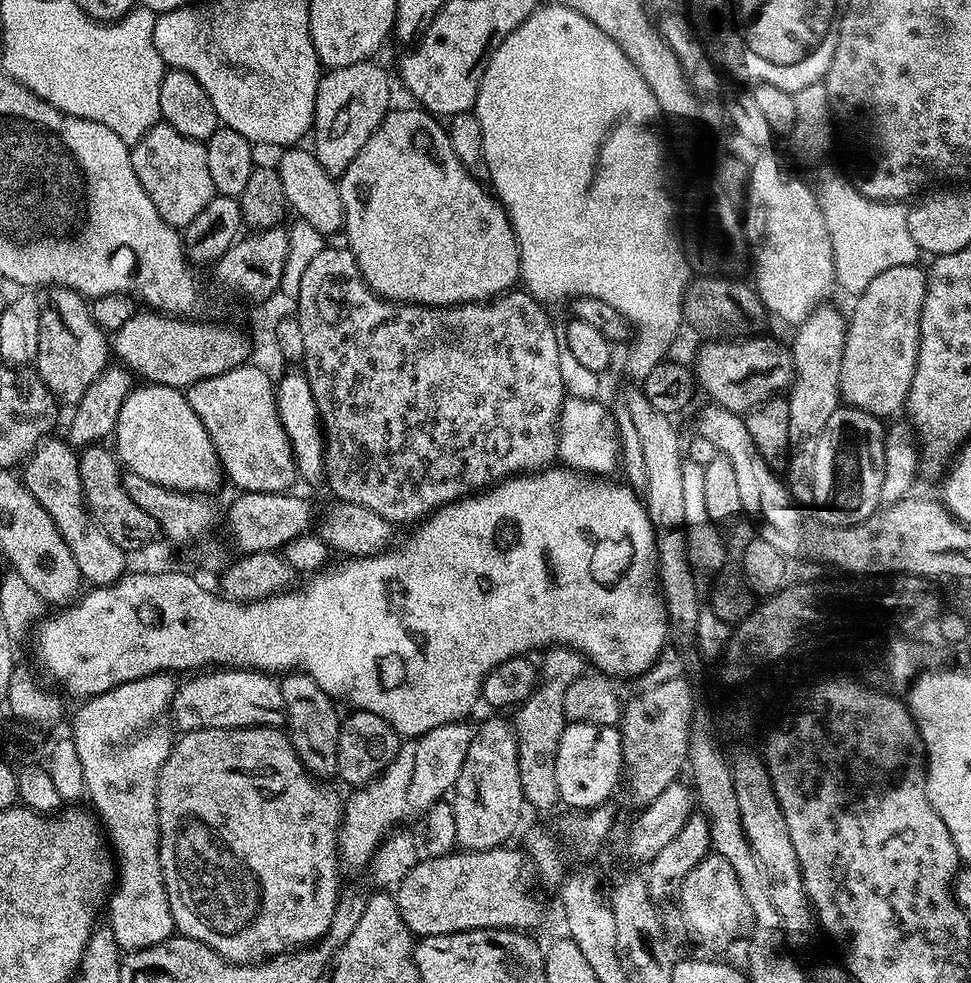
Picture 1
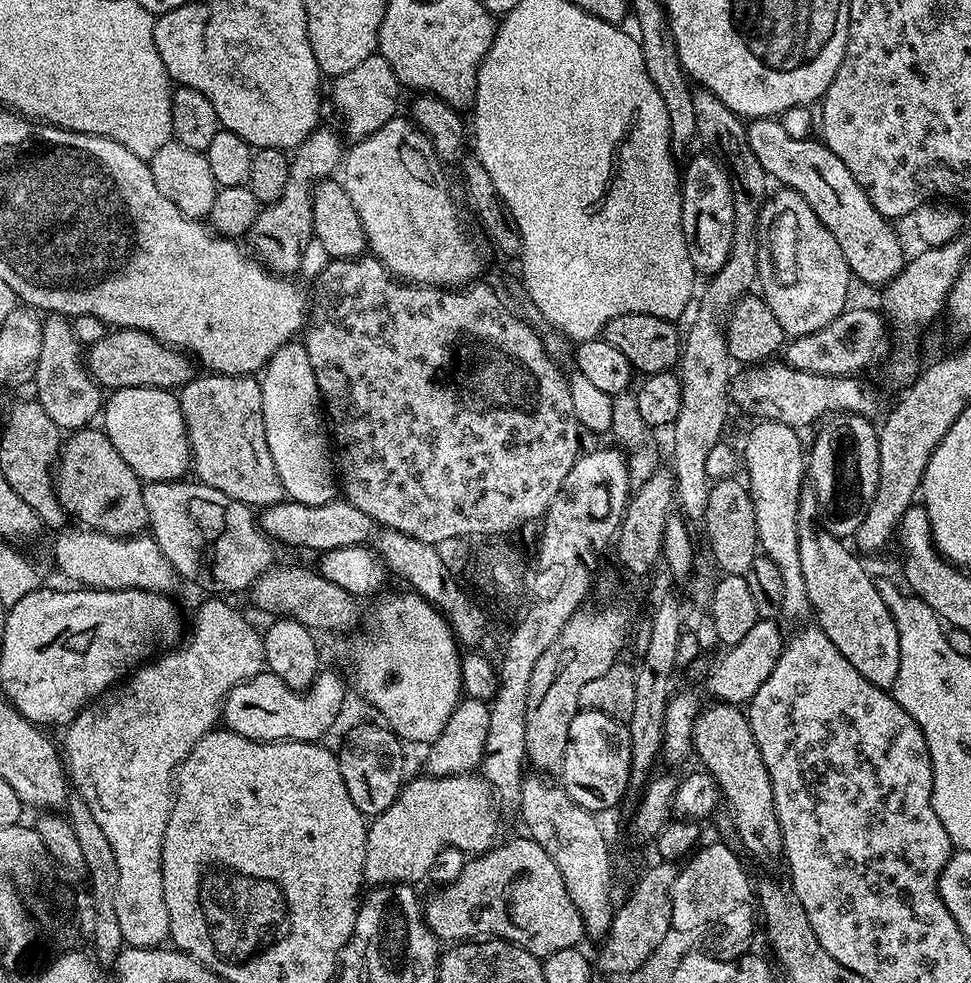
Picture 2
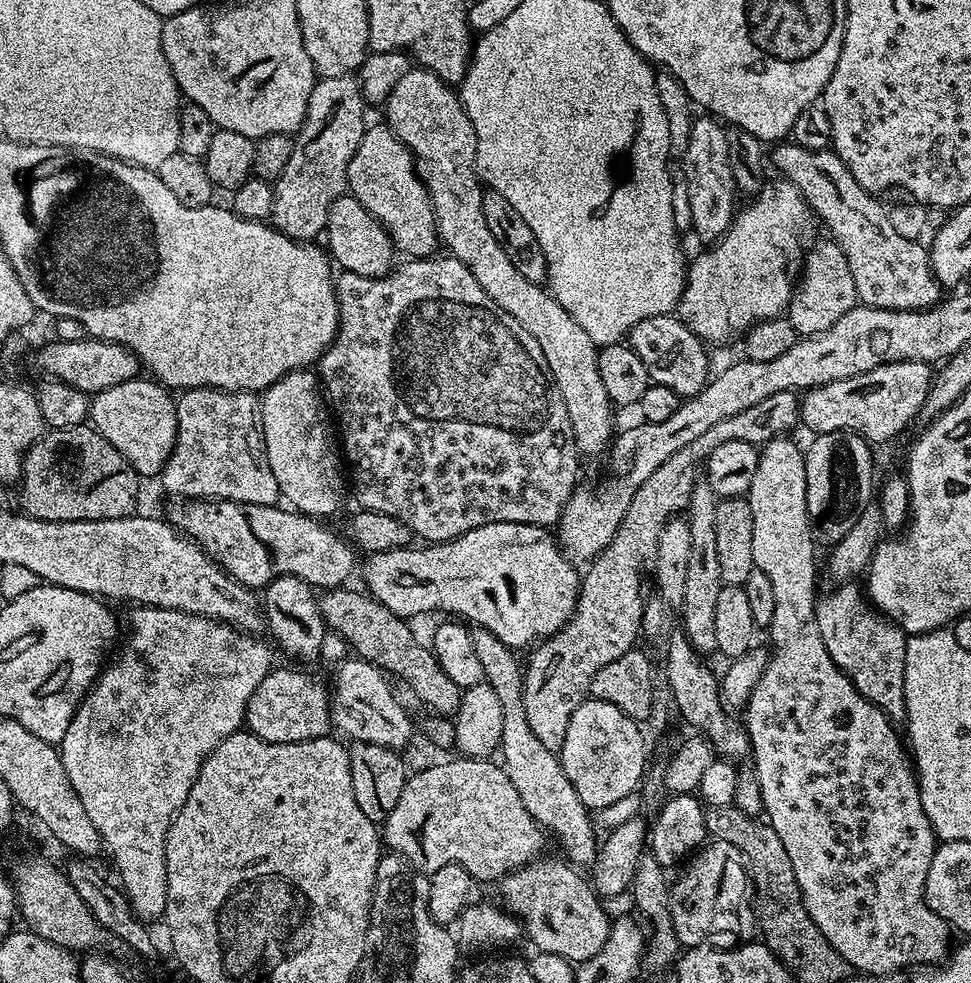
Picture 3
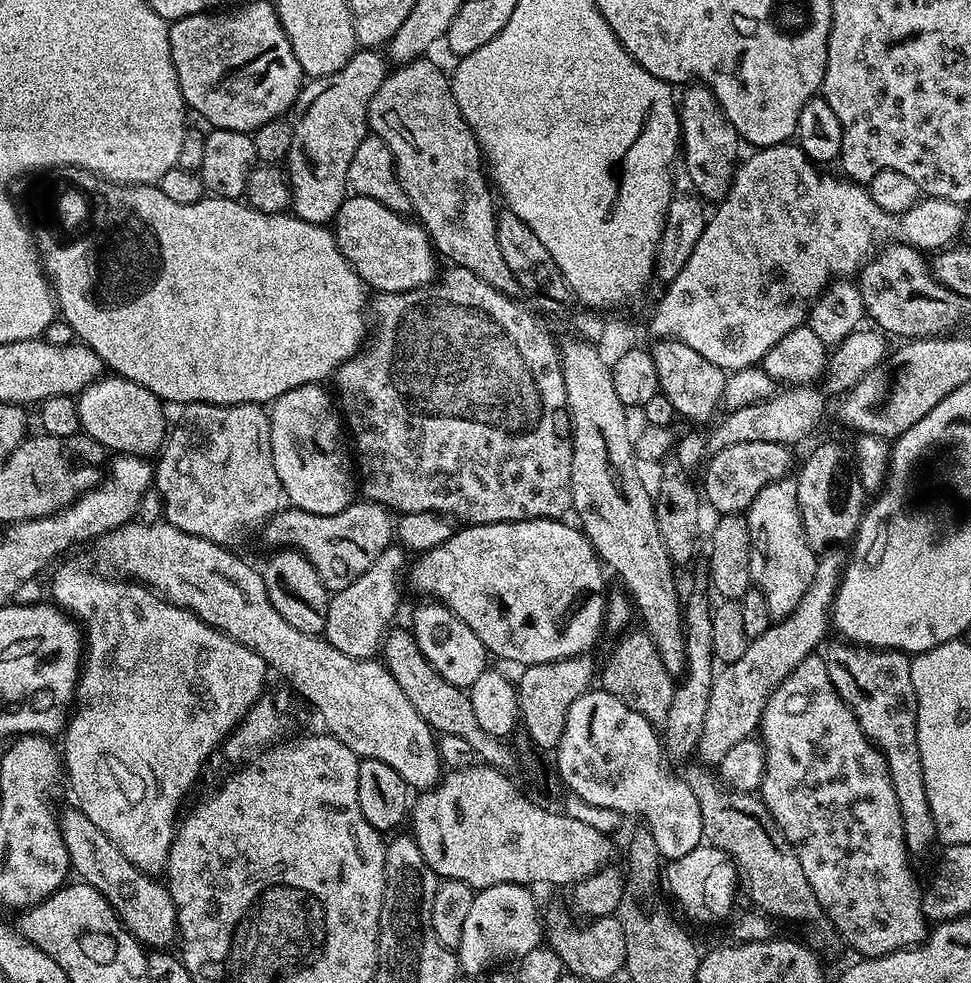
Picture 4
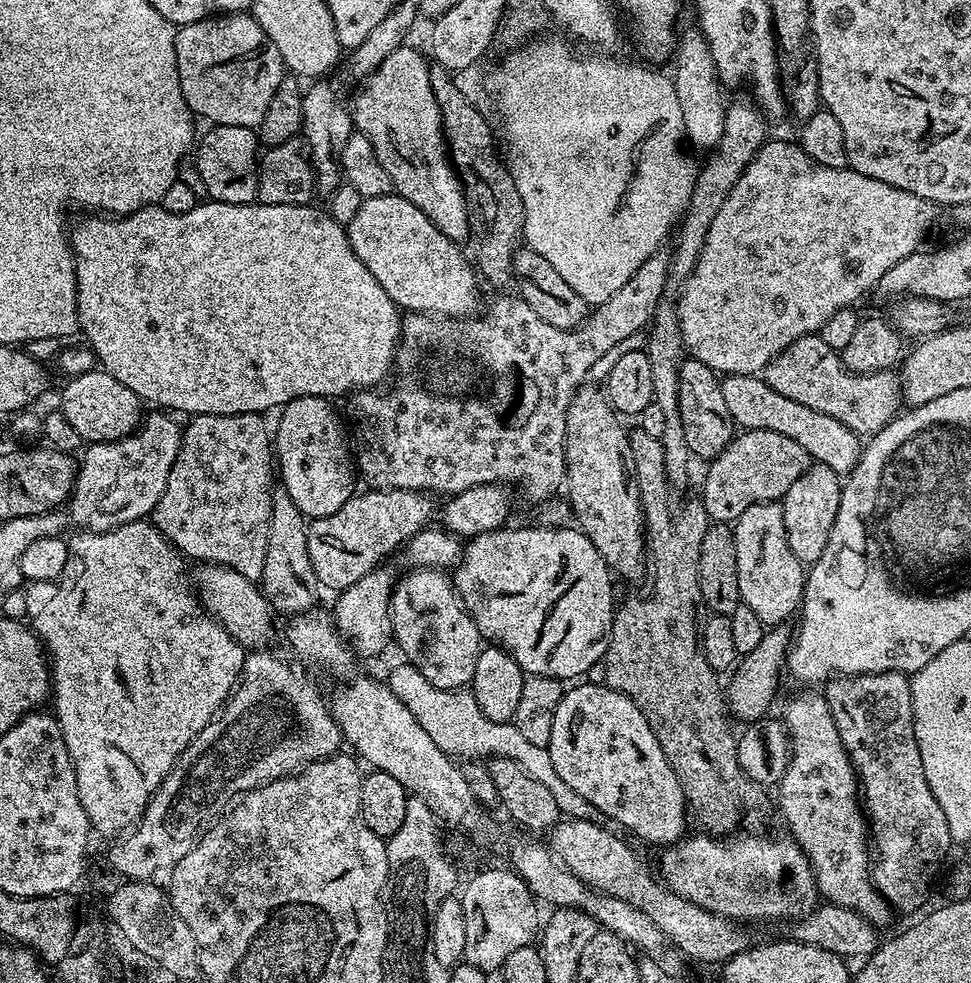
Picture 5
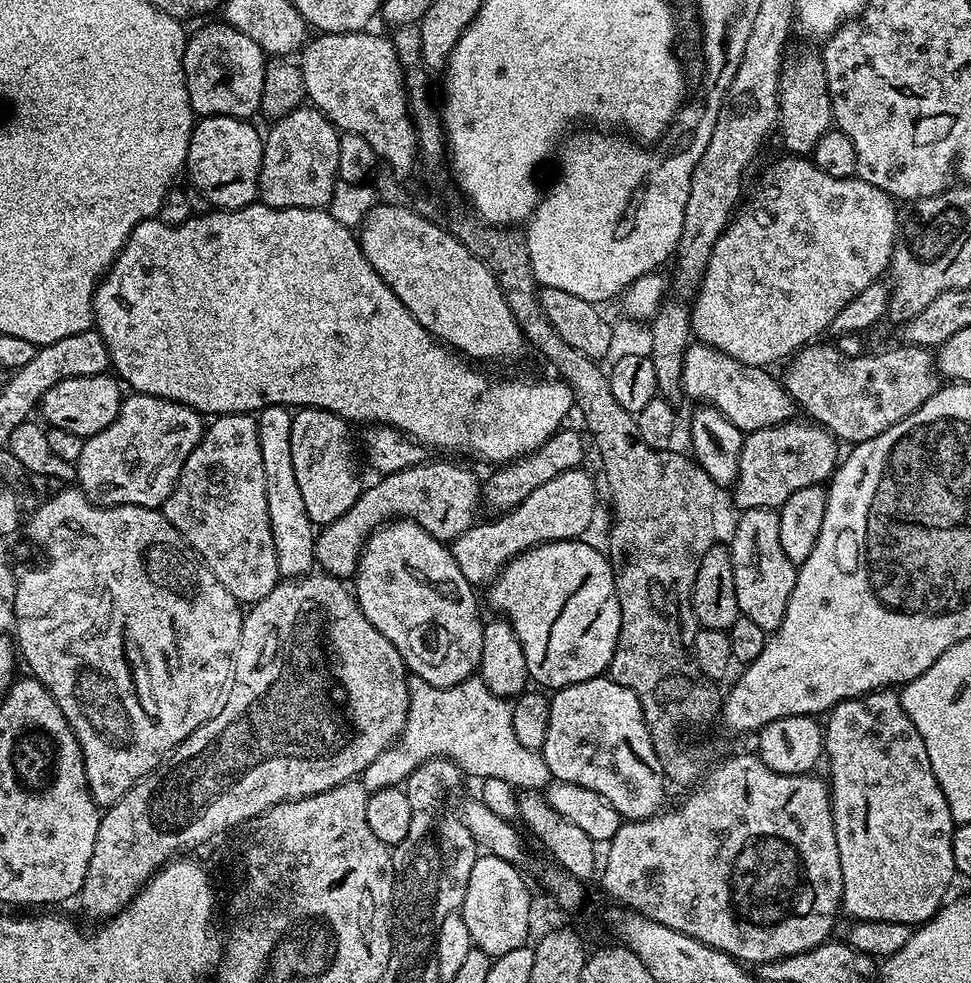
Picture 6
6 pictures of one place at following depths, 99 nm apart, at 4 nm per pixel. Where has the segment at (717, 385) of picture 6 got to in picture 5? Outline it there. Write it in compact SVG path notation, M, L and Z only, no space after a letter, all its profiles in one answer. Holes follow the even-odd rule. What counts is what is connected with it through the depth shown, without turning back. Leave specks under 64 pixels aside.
M725 375L722 395L726 398L726 407L730 409L732 423L741 429L774 430L778 434L786 434L786 438L794 438L794 442L798 442L798 446L802 446L815 463L830 466L830 470L837 472L841 478L856 469L862 451L861 437L854 430L842 426L838 418L810 410L810 406L802 406L802 402L794 402L794 398L785 398L783 394L778 394L778 390L770 390L759 375Z

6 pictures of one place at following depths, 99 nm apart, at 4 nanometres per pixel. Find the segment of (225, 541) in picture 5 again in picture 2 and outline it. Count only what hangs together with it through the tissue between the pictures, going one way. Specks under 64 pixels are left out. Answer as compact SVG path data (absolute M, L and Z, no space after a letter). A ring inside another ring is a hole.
M196 374L187 384L179 389L178 399L180 401L180 413L184 419L184 431L188 434L188 446L190 449L190 468L195 479L206 486L214 486L214 490L222 490L222 494L230 494L230 498L240 500L249 506L260 508L269 504L279 504L285 499L284 487L278 478L278 470L274 470L274 458L270 458L270 446L266 446L266 426L262 418L262 390L259 379L255 375L250 376L222 376L219 374Z

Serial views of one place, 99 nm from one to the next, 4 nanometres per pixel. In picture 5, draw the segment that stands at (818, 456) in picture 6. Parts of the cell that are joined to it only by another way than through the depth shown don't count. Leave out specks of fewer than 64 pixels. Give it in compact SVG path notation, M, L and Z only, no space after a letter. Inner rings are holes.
M749 428L732 437L732 441L707 465L708 473L704 476L704 493L702 499L704 509L712 522L735 522L750 506L770 504L783 501L786 490L802 478L802 474L810 466L810 458L794 438L786 438L786 434L778 434L774 430L754 430Z

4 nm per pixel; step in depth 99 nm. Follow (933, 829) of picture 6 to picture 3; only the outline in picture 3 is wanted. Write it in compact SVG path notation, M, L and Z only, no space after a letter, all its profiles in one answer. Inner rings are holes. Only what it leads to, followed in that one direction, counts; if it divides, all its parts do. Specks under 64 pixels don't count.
M840 582L833 592L816 601L818 634L830 650L830 658L850 678L850 682L874 706L878 706L888 719L900 722L905 719L906 694L906 642L908 636L887 616L876 611L865 589L856 582Z

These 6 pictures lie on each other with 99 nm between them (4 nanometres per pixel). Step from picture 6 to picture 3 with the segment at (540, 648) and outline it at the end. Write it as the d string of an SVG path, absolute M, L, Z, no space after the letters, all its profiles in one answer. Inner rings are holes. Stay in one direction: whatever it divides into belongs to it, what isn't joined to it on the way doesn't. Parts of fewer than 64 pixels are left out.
M488 523L456 539L416 547L374 552L362 564L367 593L402 619L410 620L412 616L436 610L450 612L465 621L470 620L471 625L490 631L511 649L520 650L560 631L576 609L581 581L579 571L576 572L576 566L564 554L555 535L543 525Z

